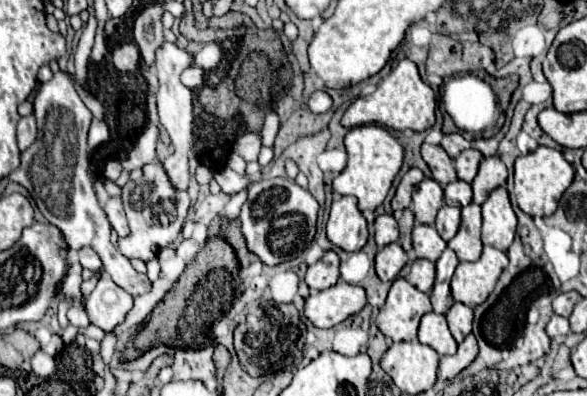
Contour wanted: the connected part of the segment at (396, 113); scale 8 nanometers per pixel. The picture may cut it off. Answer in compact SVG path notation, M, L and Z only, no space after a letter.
M409 59L399 61L399 65L381 81L375 93L367 97L359 97L351 107L345 111L341 125L343 127L357 127L357 125L381 125L395 131L425 131L435 123L435 93L433 89L421 81L417 65Z

